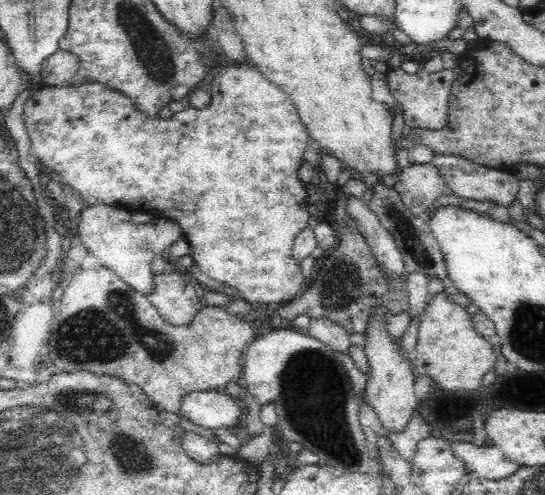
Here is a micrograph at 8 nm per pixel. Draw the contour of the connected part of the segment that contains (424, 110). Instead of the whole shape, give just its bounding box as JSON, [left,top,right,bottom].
[387,67,460,129]

